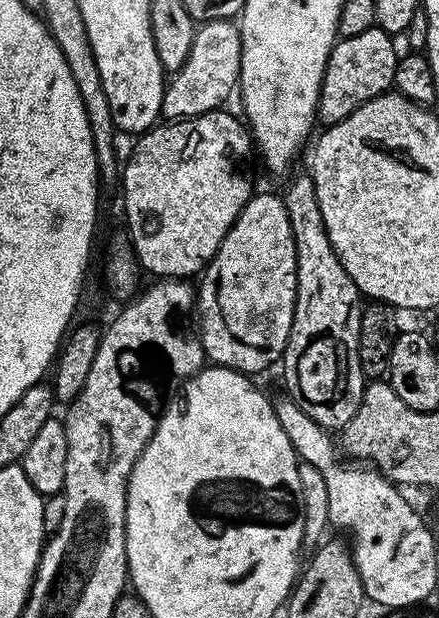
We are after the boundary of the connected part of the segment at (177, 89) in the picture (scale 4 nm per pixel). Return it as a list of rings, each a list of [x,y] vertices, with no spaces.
[[[217,19],[201,24],[195,30],[188,61],[179,71],[169,76],[166,92],[162,95],[161,118],[166,121],[191,119],[209,111],[219,110],[230,94],[235,94],[240,77],[242,33],[237,22]]]

